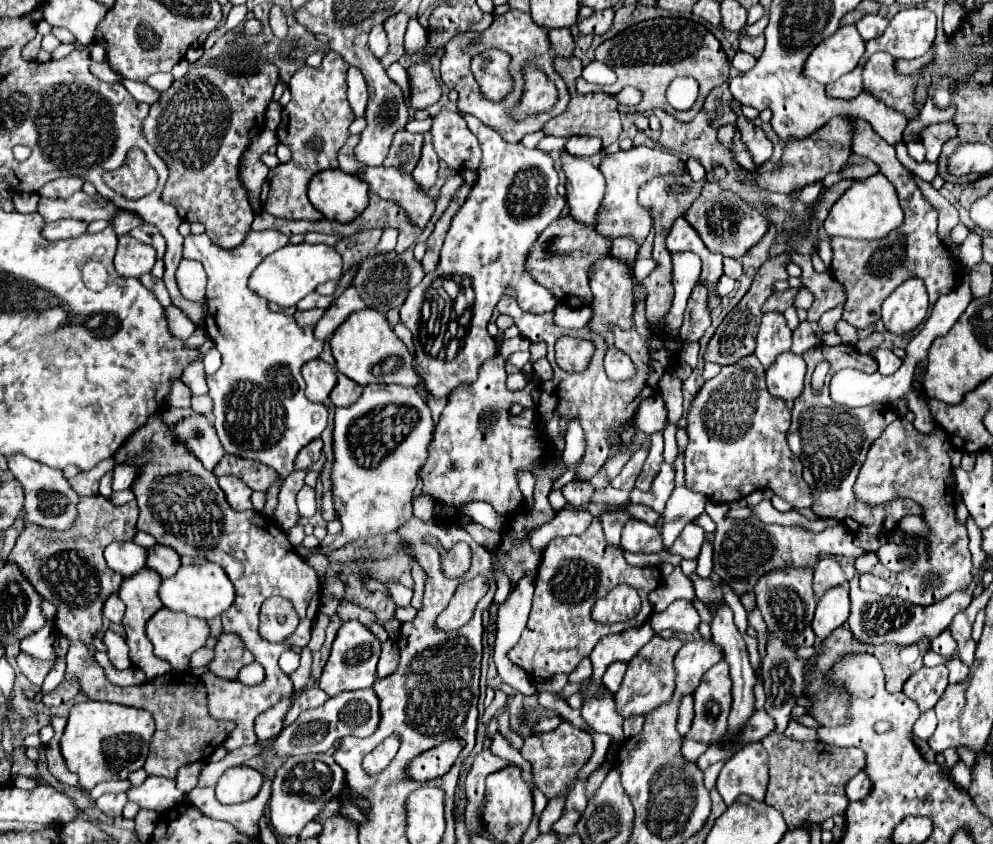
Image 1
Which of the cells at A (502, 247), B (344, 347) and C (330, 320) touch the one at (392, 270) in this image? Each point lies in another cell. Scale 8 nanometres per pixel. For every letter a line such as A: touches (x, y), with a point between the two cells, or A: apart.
A: touches (411, 289)
B: touches (376, 309)
C: touches (359, 295)

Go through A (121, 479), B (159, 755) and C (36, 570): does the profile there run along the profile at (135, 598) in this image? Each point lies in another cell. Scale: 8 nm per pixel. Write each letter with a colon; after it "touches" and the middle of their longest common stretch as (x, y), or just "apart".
A: apart
B: touches (160, 675)
C: touches (119, 586)

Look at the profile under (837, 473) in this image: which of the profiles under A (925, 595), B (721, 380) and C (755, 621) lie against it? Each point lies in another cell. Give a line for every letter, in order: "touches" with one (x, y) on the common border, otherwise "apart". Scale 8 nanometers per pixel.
A: touches (890, 500)
B: touches (799, 460)
C: apart

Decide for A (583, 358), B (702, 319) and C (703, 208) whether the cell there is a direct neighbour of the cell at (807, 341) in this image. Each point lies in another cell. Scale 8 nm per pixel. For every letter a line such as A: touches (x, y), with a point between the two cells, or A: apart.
A: apart
B: apart
C: apart

